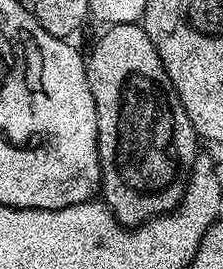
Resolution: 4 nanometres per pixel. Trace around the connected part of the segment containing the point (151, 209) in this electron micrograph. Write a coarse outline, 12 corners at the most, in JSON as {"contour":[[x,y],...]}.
{"contour":[[141,25],[84,58],[100,194],[133,228],[178,209],[200,139]]}

